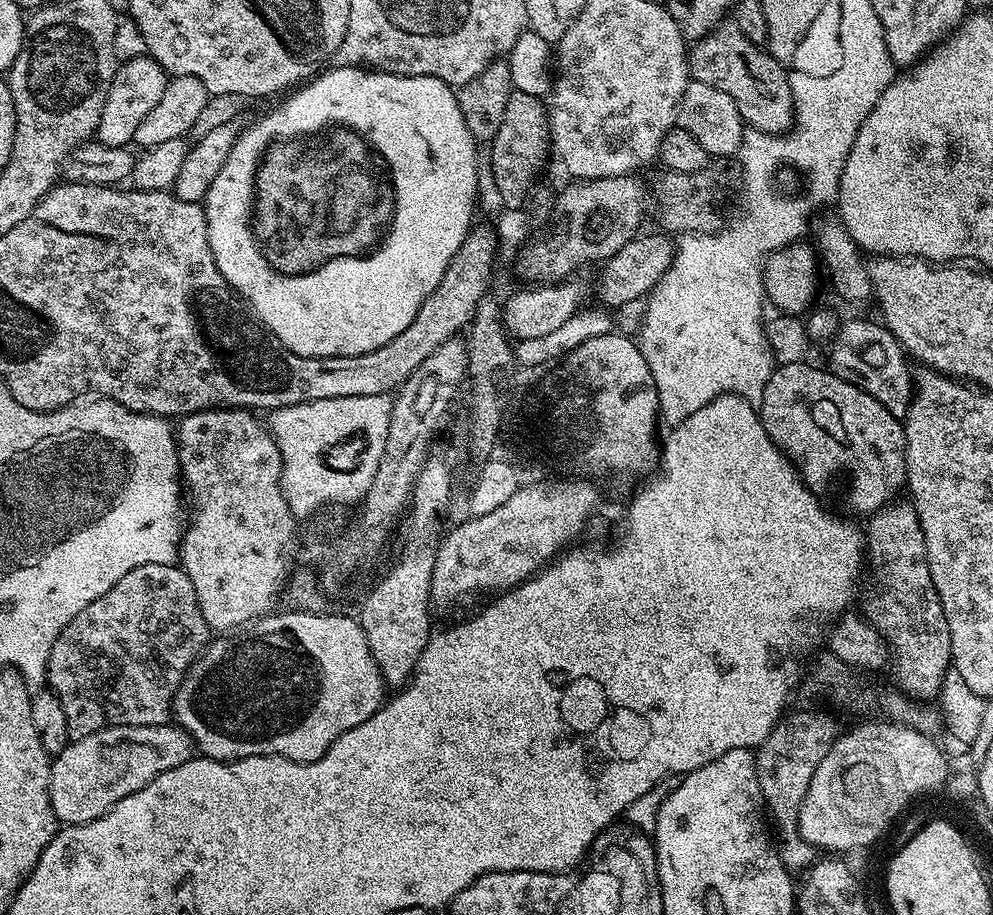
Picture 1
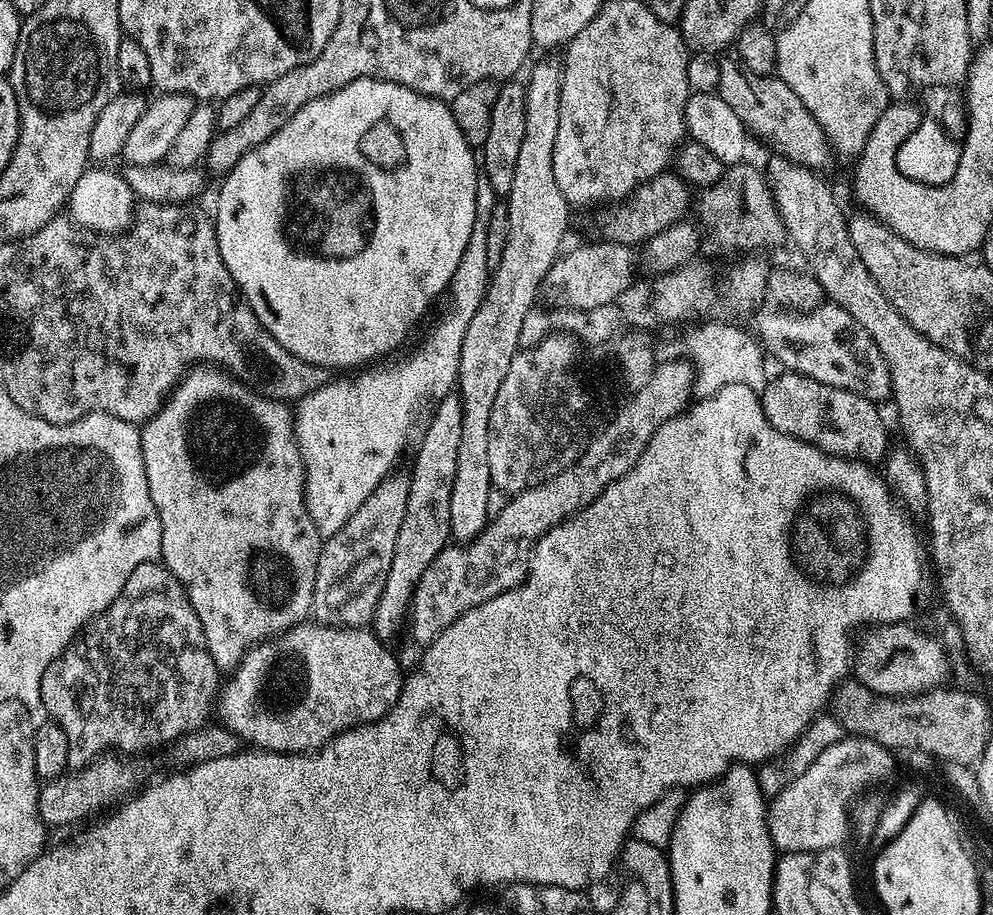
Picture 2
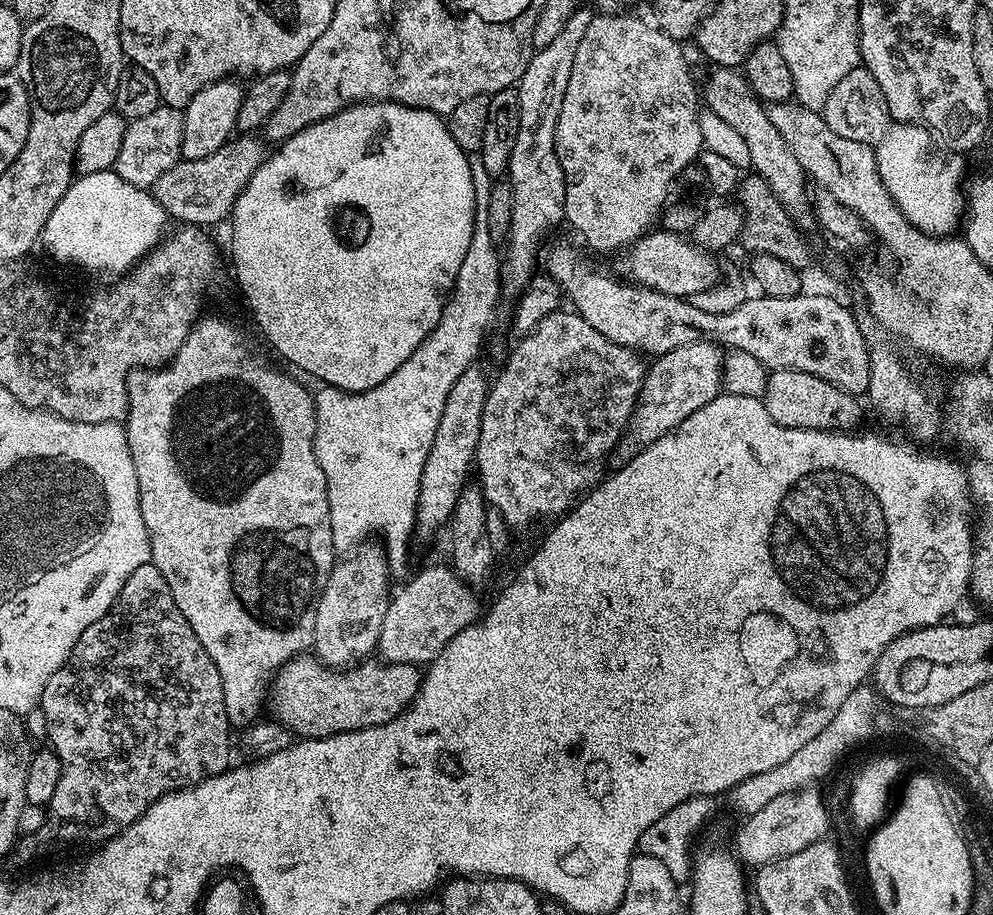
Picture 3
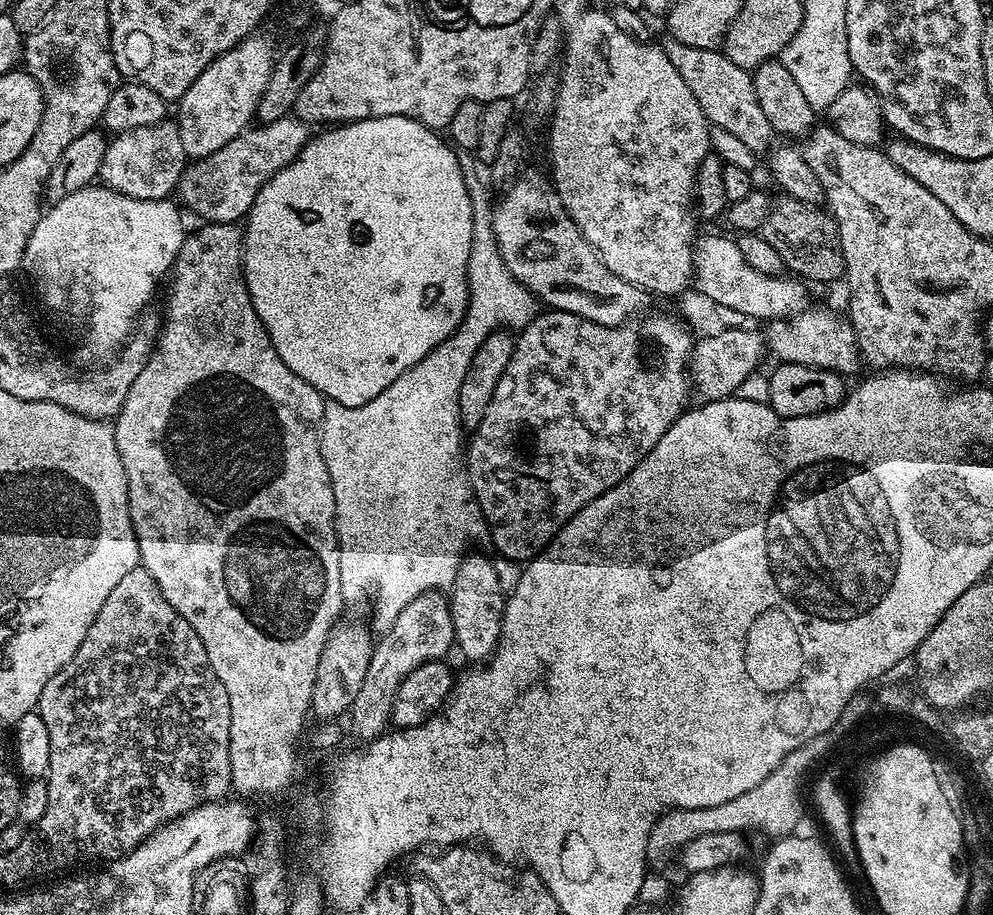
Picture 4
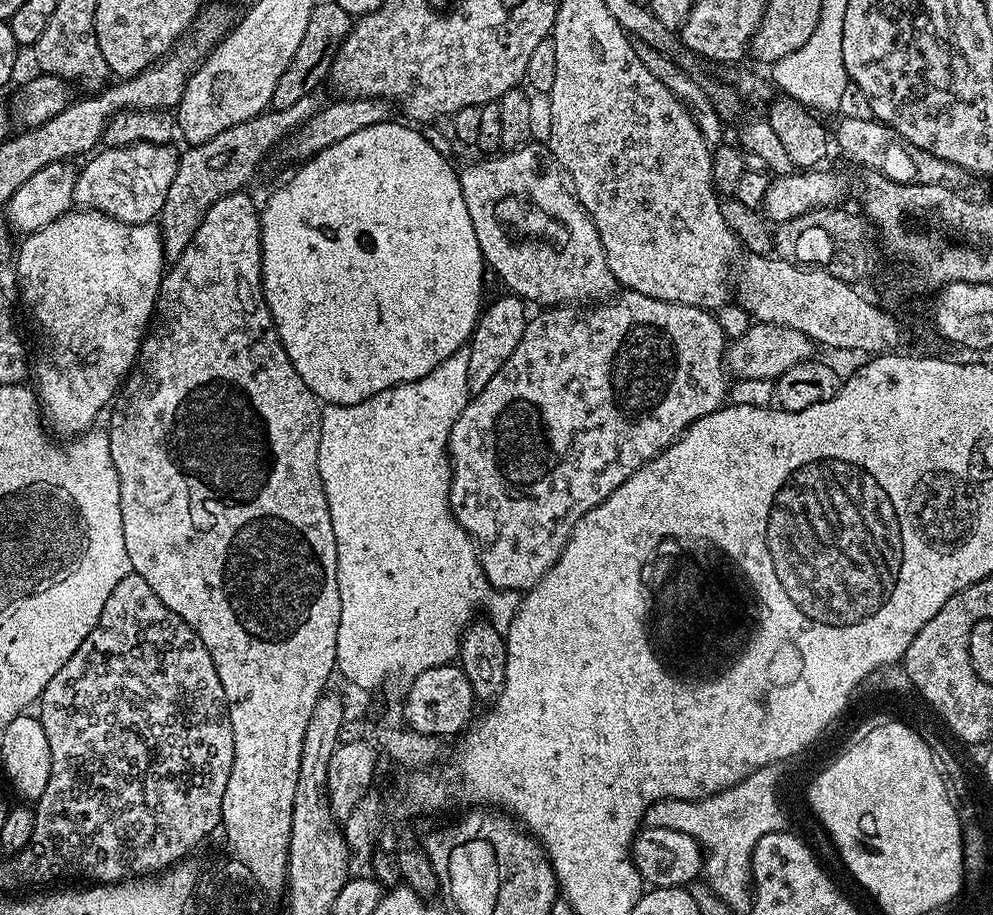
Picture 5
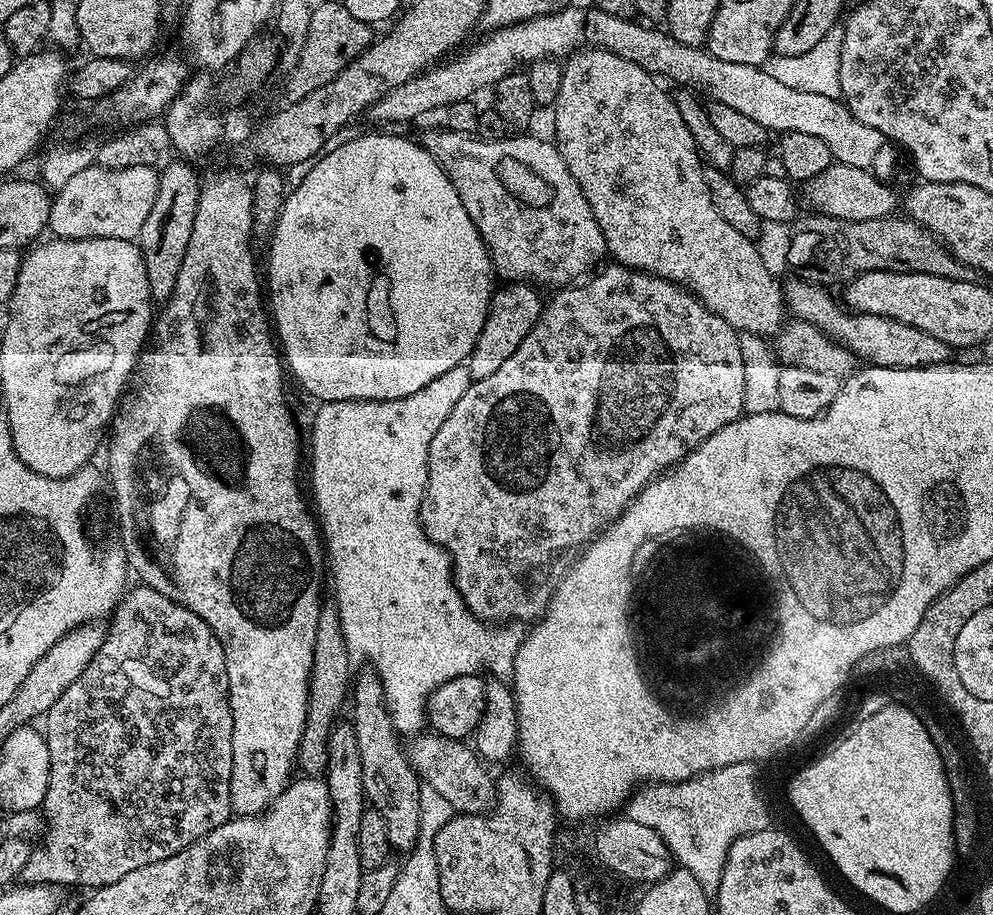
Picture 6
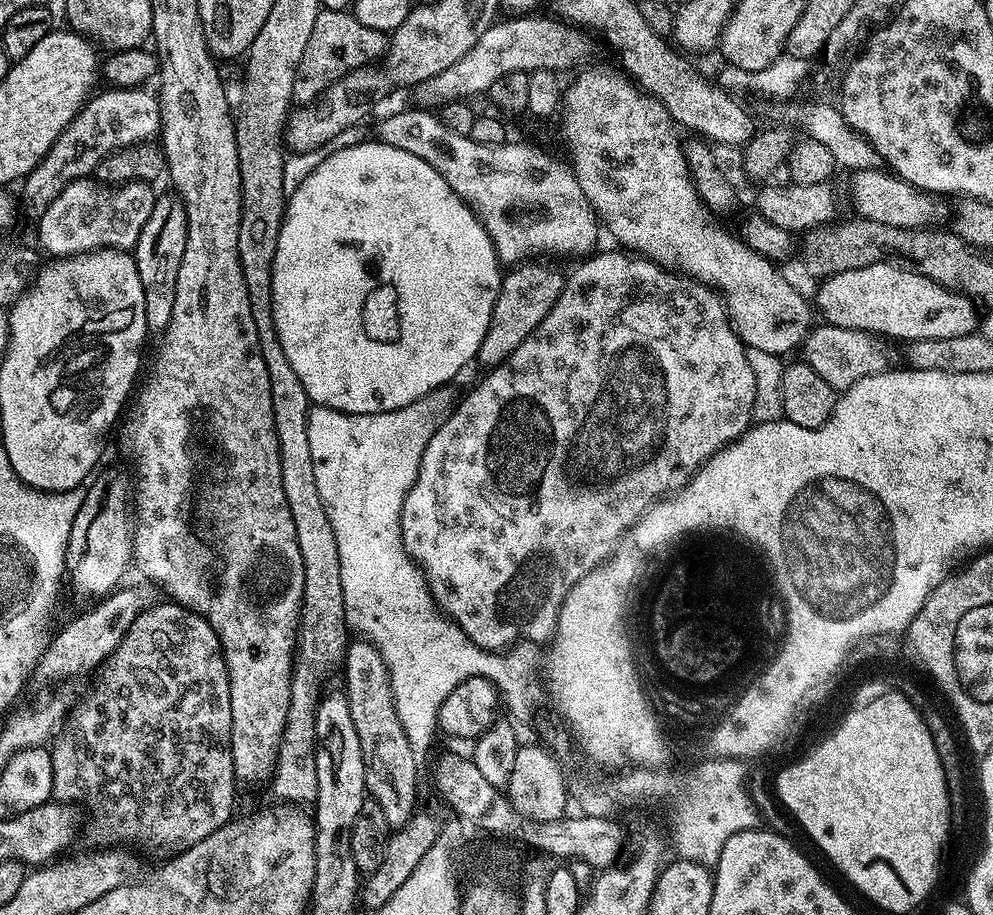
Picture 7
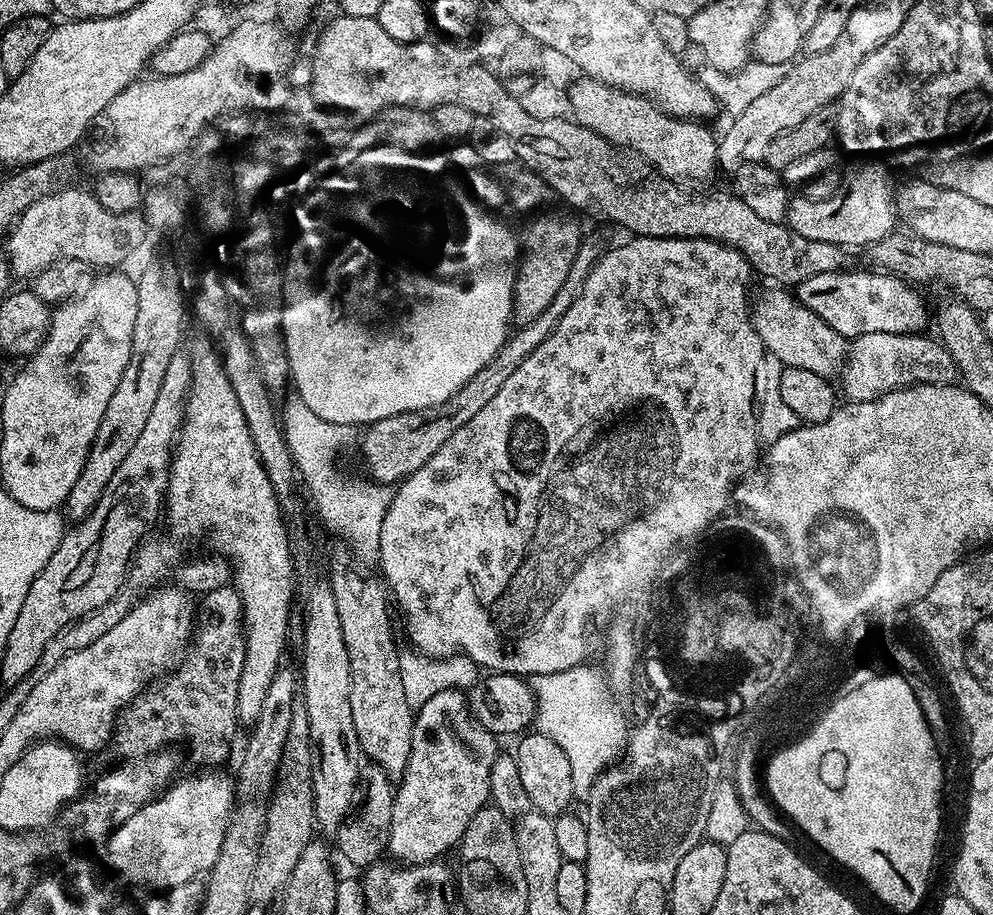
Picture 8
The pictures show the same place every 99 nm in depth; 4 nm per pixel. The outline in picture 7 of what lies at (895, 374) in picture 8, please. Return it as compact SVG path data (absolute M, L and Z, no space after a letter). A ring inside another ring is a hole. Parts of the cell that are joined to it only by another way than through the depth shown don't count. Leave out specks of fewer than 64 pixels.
M827 322L813 327L802 346L803 363L808 364L836 393L847 390L858 378L889 371L888 348L881 337L862 330L834 326Z

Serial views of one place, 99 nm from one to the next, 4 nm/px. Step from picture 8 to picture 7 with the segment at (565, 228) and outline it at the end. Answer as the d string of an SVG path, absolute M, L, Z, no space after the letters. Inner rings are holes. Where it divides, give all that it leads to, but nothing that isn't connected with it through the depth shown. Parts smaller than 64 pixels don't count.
M525 259L503 273L498 298L494 302L494 314L486 330L486 338L482 338L479 363L495 366L510 358L510 354L514 354L514 350L518 350L518 346L522 346L522 342L530 338L538 322L542 322L546 314L550 314L554 302L558 302L566 283L565 273L560 273L548 264L539 264L536 260L539 259Z

